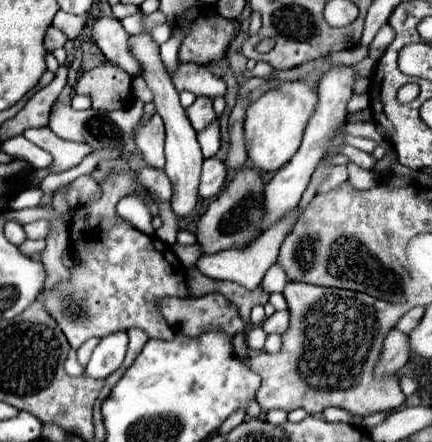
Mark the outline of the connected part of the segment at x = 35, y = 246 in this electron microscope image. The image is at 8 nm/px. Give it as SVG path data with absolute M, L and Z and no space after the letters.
M25 241L21 247L19 247L25 255L37 255L37 253L43 253L43 249L45 249L45 241Z

